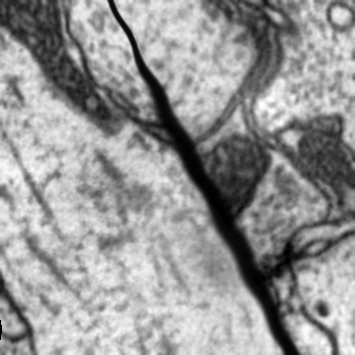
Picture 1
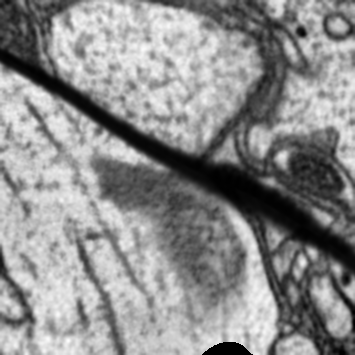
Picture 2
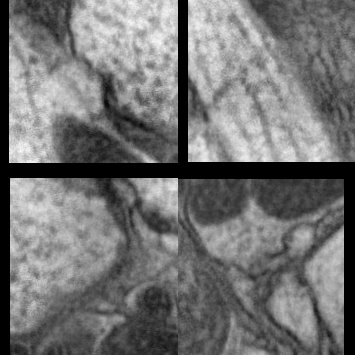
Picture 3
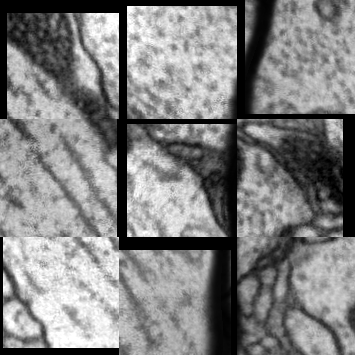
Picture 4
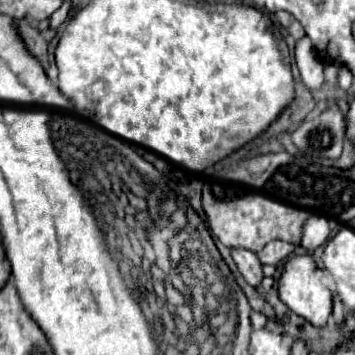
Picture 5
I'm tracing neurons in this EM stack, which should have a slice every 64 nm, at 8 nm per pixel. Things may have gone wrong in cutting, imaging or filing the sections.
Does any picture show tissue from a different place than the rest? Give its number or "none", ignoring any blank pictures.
none

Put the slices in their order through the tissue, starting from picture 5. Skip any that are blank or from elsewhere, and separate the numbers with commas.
5, 3, 2, 1, 4

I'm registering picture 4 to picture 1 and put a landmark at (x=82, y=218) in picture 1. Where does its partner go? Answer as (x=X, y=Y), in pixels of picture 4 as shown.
(x=89, y=225)

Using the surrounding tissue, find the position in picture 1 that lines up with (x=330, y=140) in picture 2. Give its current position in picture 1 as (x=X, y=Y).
(x=338, y=120)

